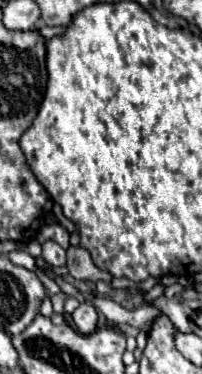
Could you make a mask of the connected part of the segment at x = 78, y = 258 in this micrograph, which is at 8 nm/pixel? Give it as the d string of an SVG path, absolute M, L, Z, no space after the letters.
M68 247L68 273L74 279L84 279L84 281L106 281L110 283L110 275L102 269L98 269L92 263L92 257L88 255L86 249L82 247Z

